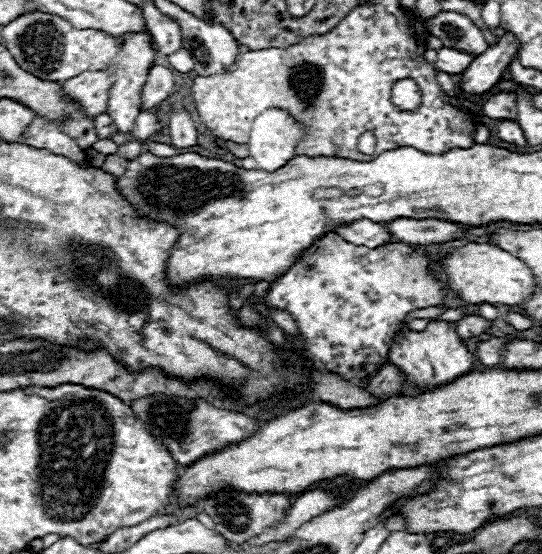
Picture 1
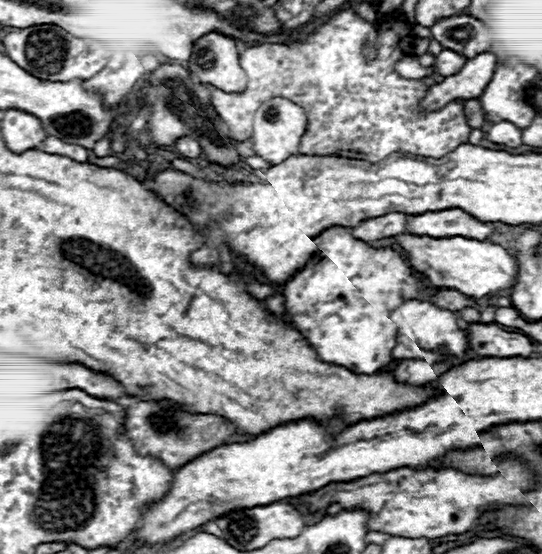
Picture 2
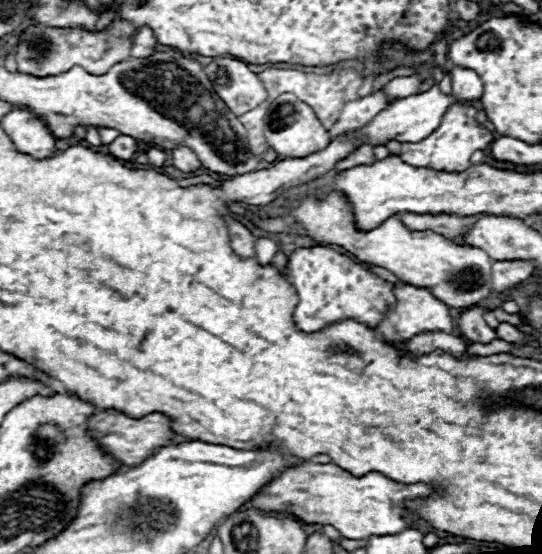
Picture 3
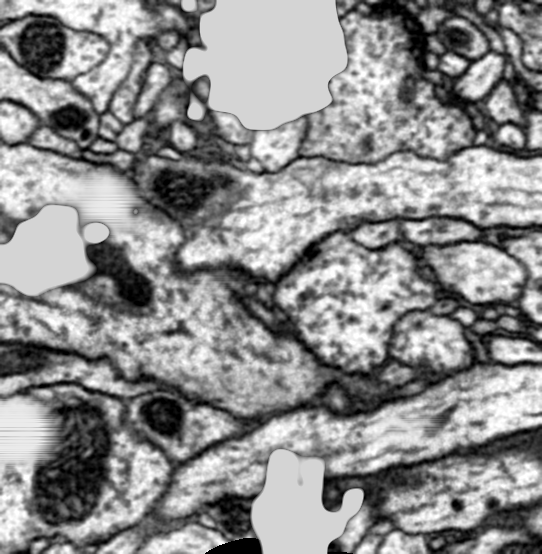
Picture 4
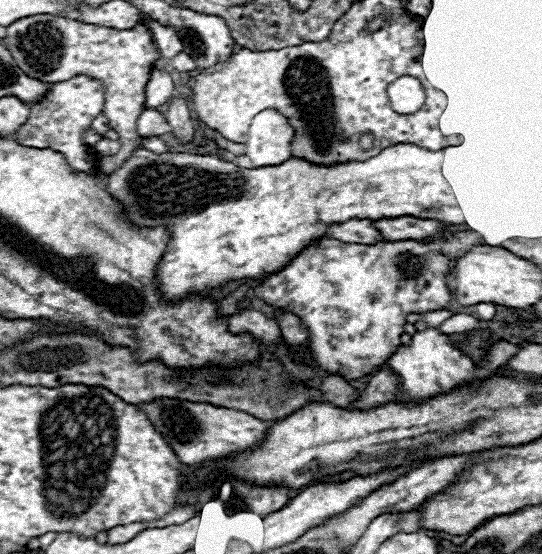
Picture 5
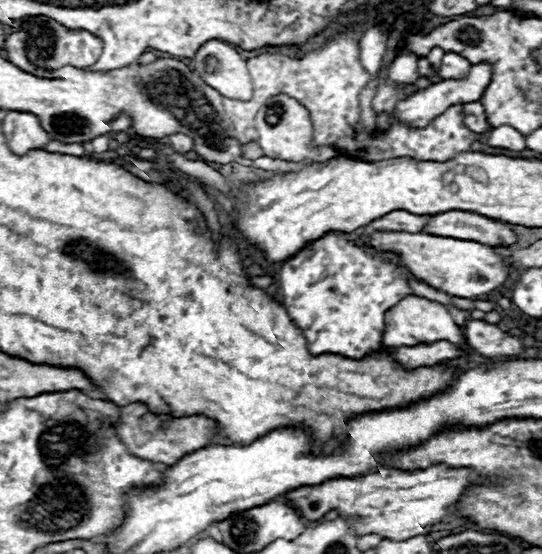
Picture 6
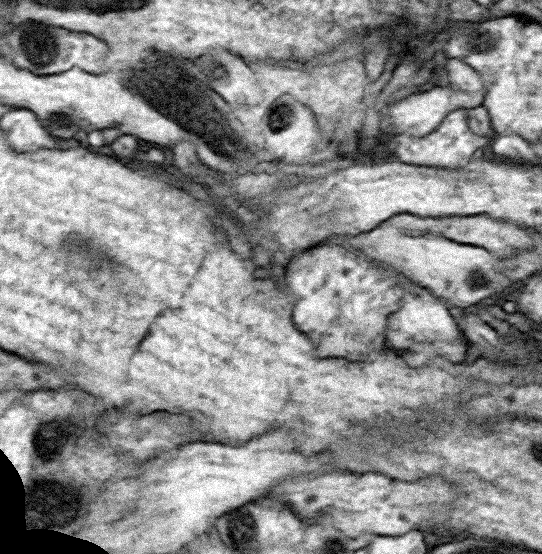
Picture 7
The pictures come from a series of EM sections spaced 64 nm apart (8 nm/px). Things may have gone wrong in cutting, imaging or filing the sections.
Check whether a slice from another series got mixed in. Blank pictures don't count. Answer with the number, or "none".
none

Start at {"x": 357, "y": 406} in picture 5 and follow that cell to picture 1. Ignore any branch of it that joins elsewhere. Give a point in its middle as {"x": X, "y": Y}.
{"x": 389, "y": 382}

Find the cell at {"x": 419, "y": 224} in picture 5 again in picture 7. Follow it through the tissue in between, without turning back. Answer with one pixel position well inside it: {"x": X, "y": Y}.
{"x": 502, "y": 238}

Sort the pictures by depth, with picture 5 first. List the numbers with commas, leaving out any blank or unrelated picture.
5, 1, 4, 2, 6, 7, 3

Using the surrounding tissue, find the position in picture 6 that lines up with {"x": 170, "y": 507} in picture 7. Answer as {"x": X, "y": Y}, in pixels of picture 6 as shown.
{"x": 174, "y": 511}

